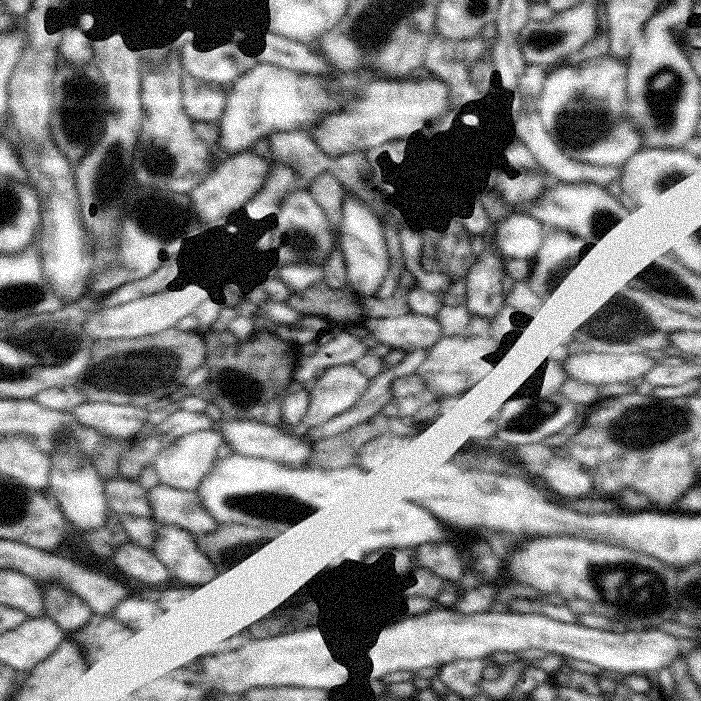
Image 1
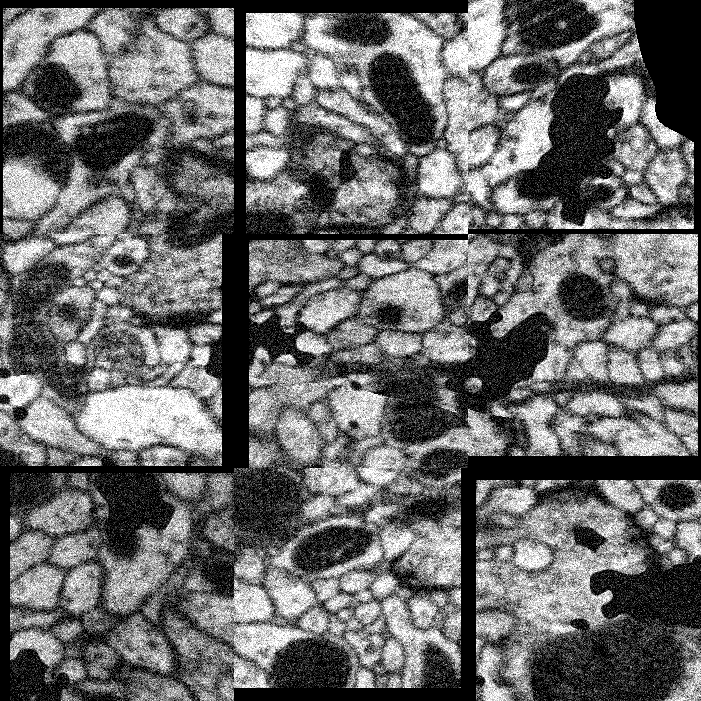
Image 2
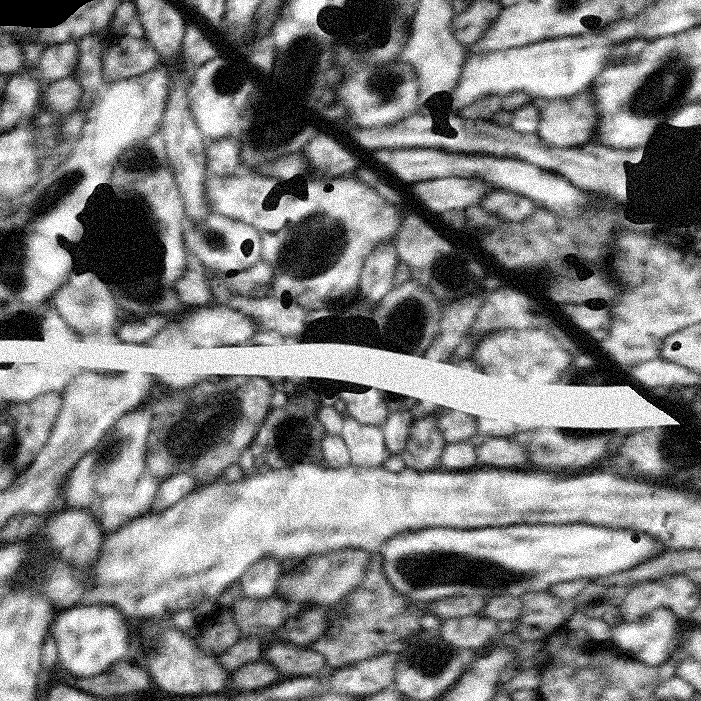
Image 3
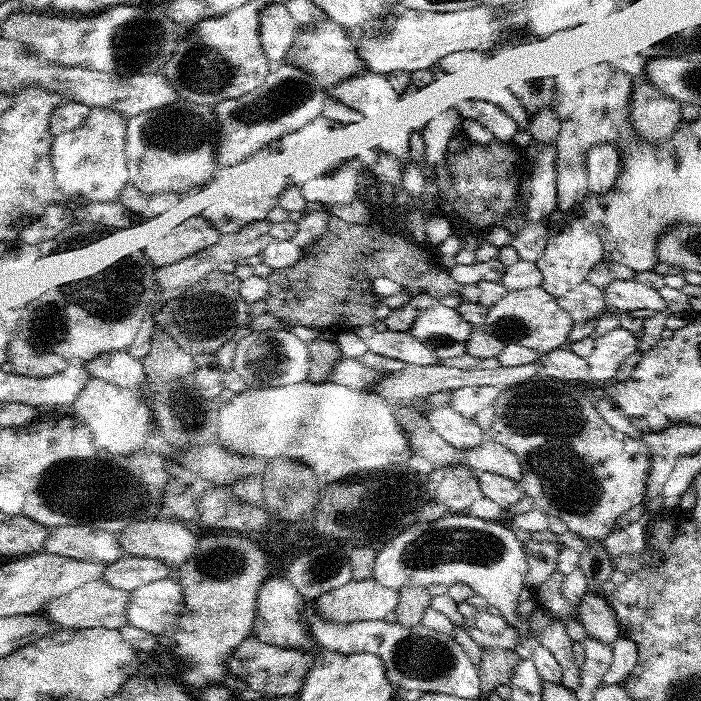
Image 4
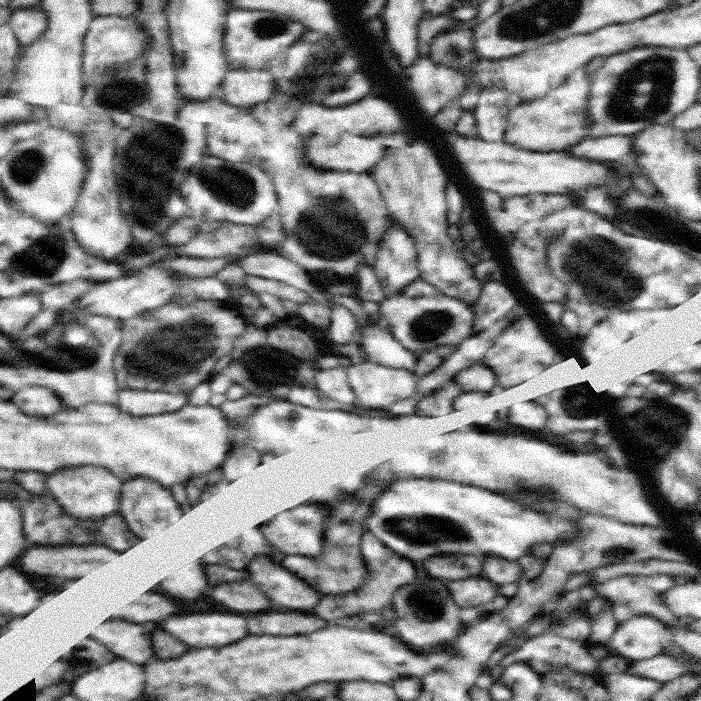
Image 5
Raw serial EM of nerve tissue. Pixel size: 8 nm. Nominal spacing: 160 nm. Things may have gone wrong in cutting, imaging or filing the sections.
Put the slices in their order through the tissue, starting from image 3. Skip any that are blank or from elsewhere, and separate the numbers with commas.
3, 5, 1, 4, 2

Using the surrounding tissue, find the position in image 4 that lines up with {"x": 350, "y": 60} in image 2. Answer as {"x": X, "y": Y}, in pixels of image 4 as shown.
{"x": 464, "y": 13}

